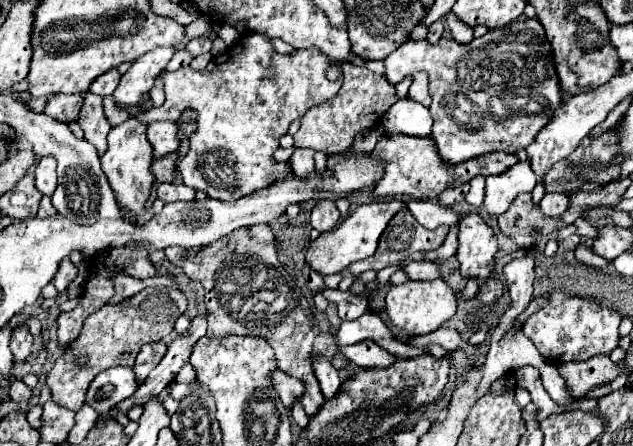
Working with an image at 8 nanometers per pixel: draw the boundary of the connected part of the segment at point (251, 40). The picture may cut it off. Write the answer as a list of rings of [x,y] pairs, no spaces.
[[[244,32],[238,40],[242,40],[238,46],[228,48],[220,56],[214,56],[204,70],[192,70],[190,66],[184,66],[178,72],[162,72],[160,76],[166,90],[165,103],[135,116],[147,125],[161,120],[176,122],[183,108],[194,108],[198,114],[198,130],[190,138],[190,152],[180,162],[180,174],[186,186],[202,190],[210,198],[222,202],[236,202],[238,198],[262,190],[292,174],[290,164],[276,164],[272,158],[274,150],[280,146],[280,136],[288,132],[292,120],[302,118],[312,106],[336,96],[340,90],[340,80],[330,82],[326,78],[326,68],[330,66],[328,56],[316,48],[296,50],[292,56],[282,56],[274,50],[270,38],[258,32]]]

